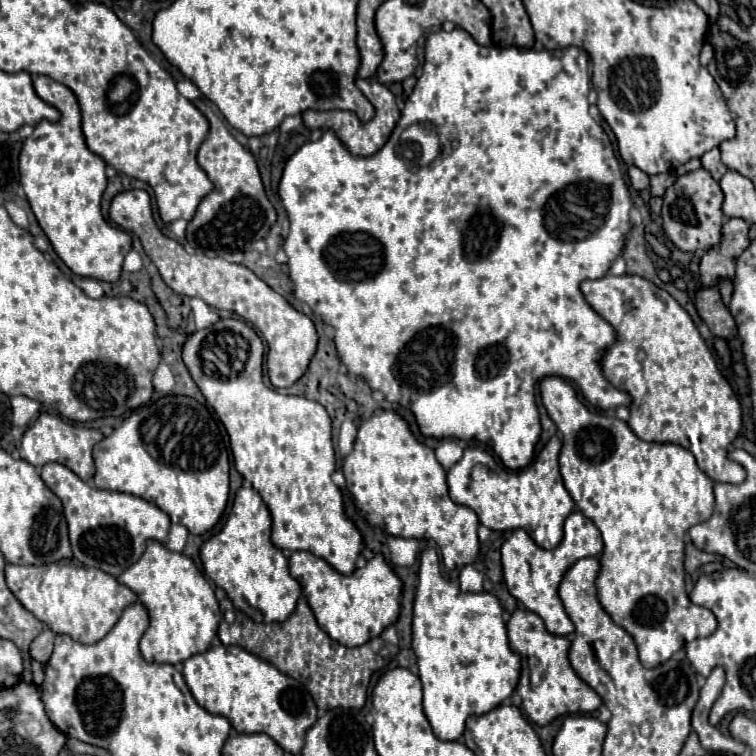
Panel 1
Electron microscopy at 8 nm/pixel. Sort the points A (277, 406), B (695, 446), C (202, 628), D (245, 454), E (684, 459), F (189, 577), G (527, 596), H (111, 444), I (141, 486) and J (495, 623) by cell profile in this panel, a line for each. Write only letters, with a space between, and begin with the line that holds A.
A D
B
C F
E
G
H I
J

